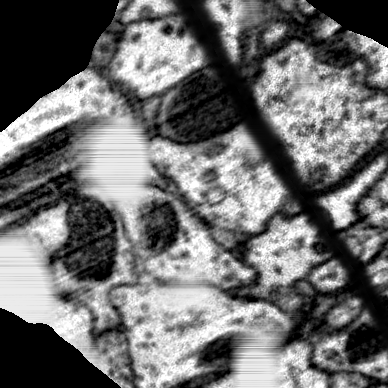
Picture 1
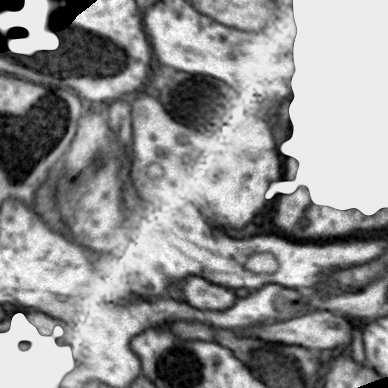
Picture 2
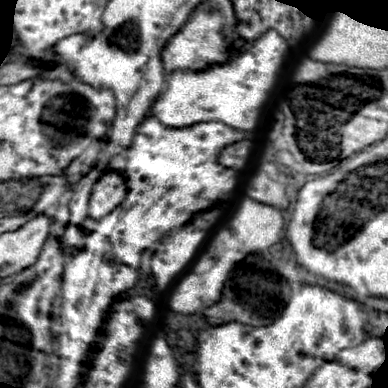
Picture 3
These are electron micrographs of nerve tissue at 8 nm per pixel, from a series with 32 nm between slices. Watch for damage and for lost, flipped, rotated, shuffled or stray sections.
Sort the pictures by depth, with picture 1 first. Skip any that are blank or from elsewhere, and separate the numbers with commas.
1, 2, 3

